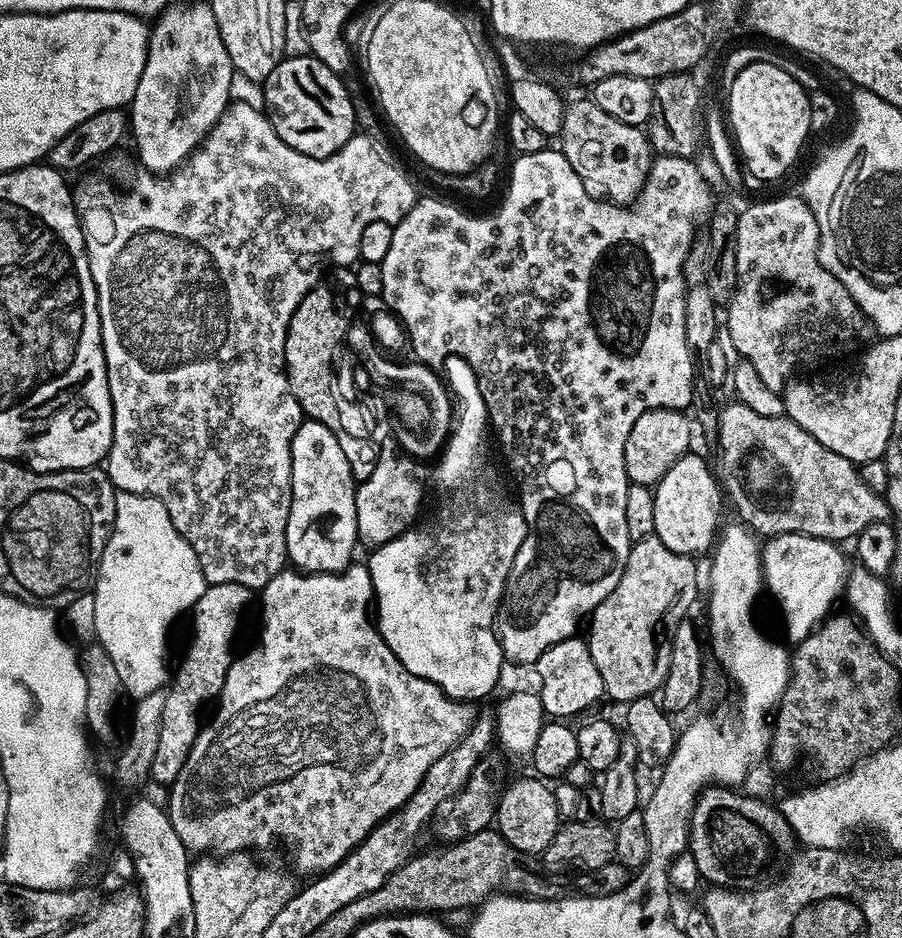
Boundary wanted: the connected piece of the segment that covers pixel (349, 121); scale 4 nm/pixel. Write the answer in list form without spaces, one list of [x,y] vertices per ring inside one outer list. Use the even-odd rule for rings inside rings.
[[[309,54],[300,57],[287,57],[281,59],[280,63],[274,66],[274,70],[263,80],[266,115],[268,121],[274,126],[278,138],[286,142],[294,150],[298,150],[307,156],[322,158],[325,160],[330,154],[334,154],[357,131],[356,108],[352,105],[352,96],[348,88],[343,84],[341,77],[334,70],[330,70],[315,56]]]

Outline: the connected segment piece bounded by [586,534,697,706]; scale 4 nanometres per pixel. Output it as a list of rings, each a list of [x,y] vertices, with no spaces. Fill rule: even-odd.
[[[656,535],[647,536],[635,541],[622,570],[622,578],[618,578],[618,586],[602,598],[590,619],[587,621],[586,639],[590,656],[598,666],[598,674],[602,674],[602,682],[607,699],[621,700],[624,706],[643,696],[659,693],[664,686],[664,679],[670,670],[670,658],[667,654],[656,653],[656,631],[660,628],[660,619],[672,608],[675,600],[688,600],[696,592],[696,563],[691,556],[683,556],[670,546],[666,546]]]

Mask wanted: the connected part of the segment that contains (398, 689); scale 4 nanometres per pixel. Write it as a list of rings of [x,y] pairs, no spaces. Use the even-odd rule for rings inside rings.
[[[353,562],[343,572],[305,574],[299,570],[285,570],[270,578],[259,596],[260,641],[245,656],[237,655],[228,667],[218,703],[215,705],[216,717],[201,727],[194,746],[188,751],[182,770],[167,789],[166,811],[174,826],[174,834],[182,838],[189,853],[248,852],[252,847],[268,848],[275,840],[284,839],[292,851],[292,864],[298,871],[323,874],[330,868],[337,868],[384,819],[404,807],[405,802],[424,781],[426,770],[430,770],[430,766],[434,766],[434,762],[438,762],[438,758],[442,758],[446,750],[453,748],[472,729],[478,709],[475,703],[451,700],[434,682],[410,674],[410,670],[406,670],[406,666],[398,662],[394,650],[390,650],[390,646],[386,646],[386,642],[380,639],[379,631],[370,619],[370,601],[374,593],[367,563]]]

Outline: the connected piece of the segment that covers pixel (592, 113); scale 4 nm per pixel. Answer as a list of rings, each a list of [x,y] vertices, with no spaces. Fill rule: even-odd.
[[[592,99],[576,100],[573,104],[571,101],[565,107],[558,143],[566,162],[574,166],[574,174],[578,174],[589,190],[609,204],[627,206],[644,188],[652,161],[647,133],[639,125],[618,122],[618,118],[606,114],[606,110]]]

